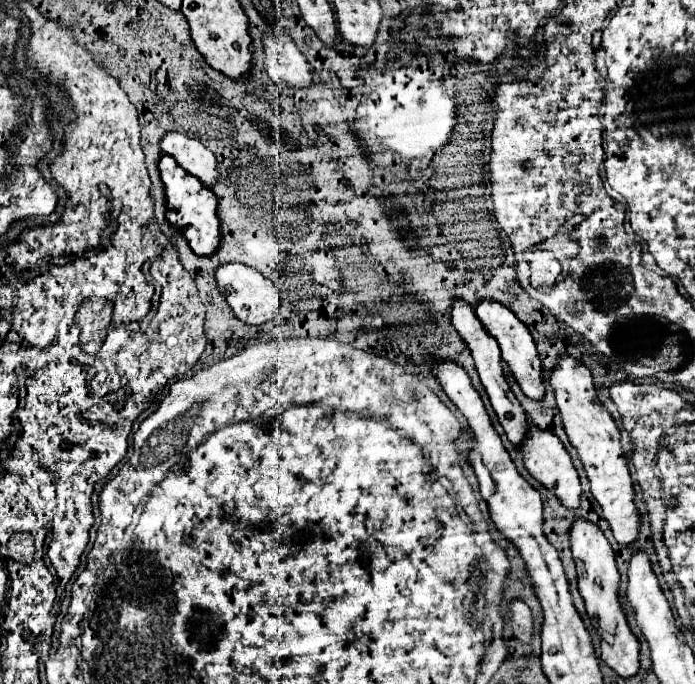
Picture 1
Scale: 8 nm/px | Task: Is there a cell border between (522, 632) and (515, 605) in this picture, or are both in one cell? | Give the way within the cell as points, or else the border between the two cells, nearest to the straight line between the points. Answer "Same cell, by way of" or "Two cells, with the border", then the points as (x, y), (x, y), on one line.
Same cell, by way of (519, 619)

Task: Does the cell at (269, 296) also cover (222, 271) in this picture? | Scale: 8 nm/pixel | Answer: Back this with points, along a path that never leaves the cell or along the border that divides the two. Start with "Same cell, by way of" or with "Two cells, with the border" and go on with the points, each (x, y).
Same cell, by way of (246, 277)

